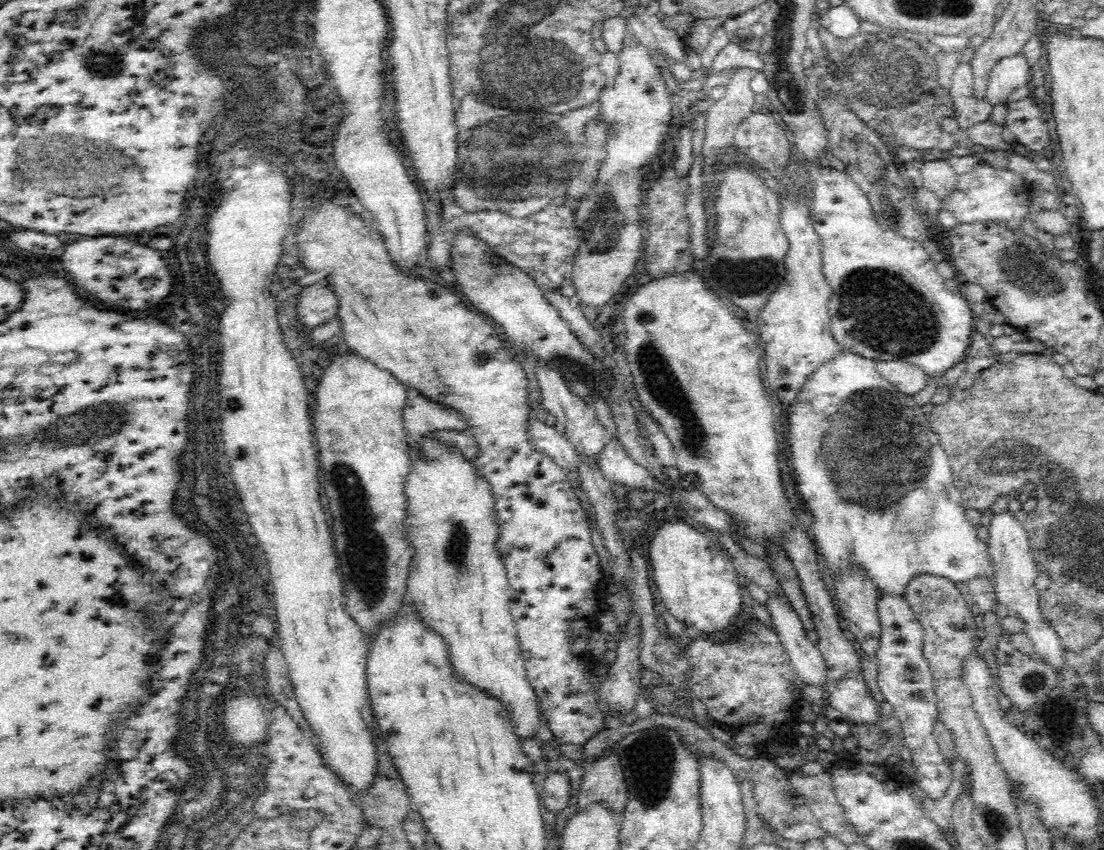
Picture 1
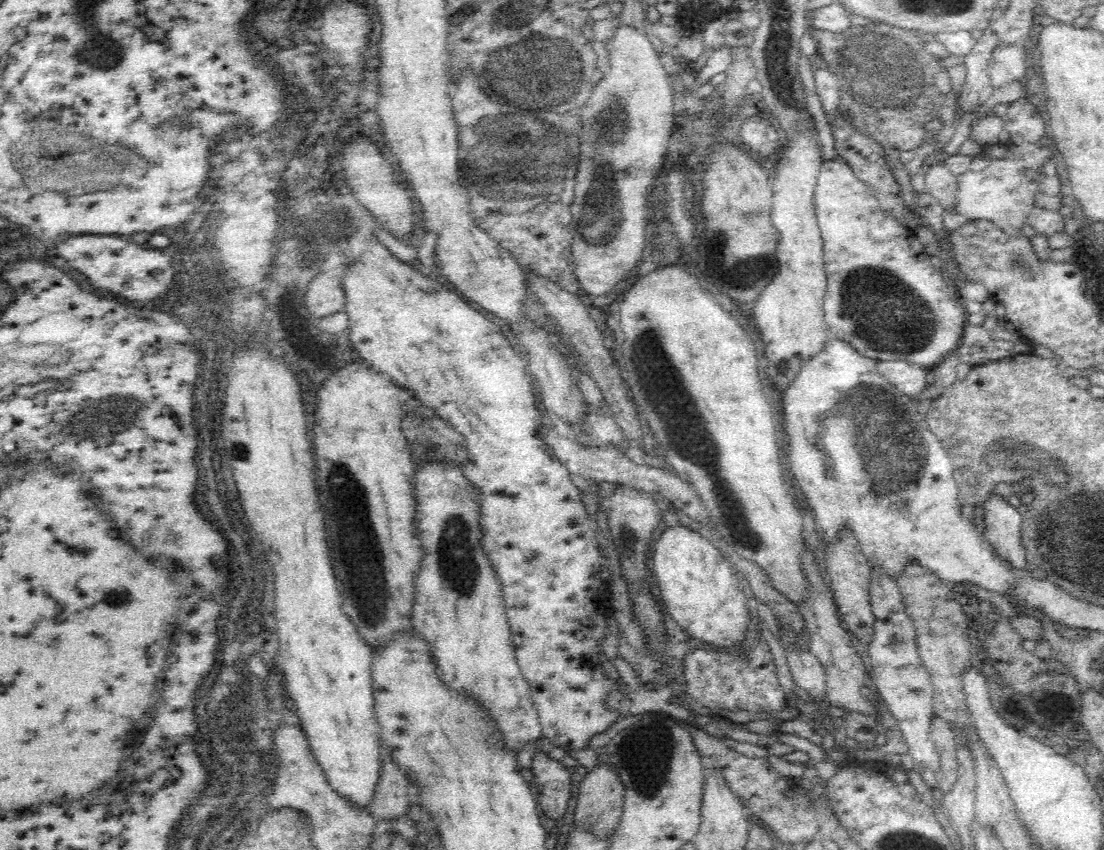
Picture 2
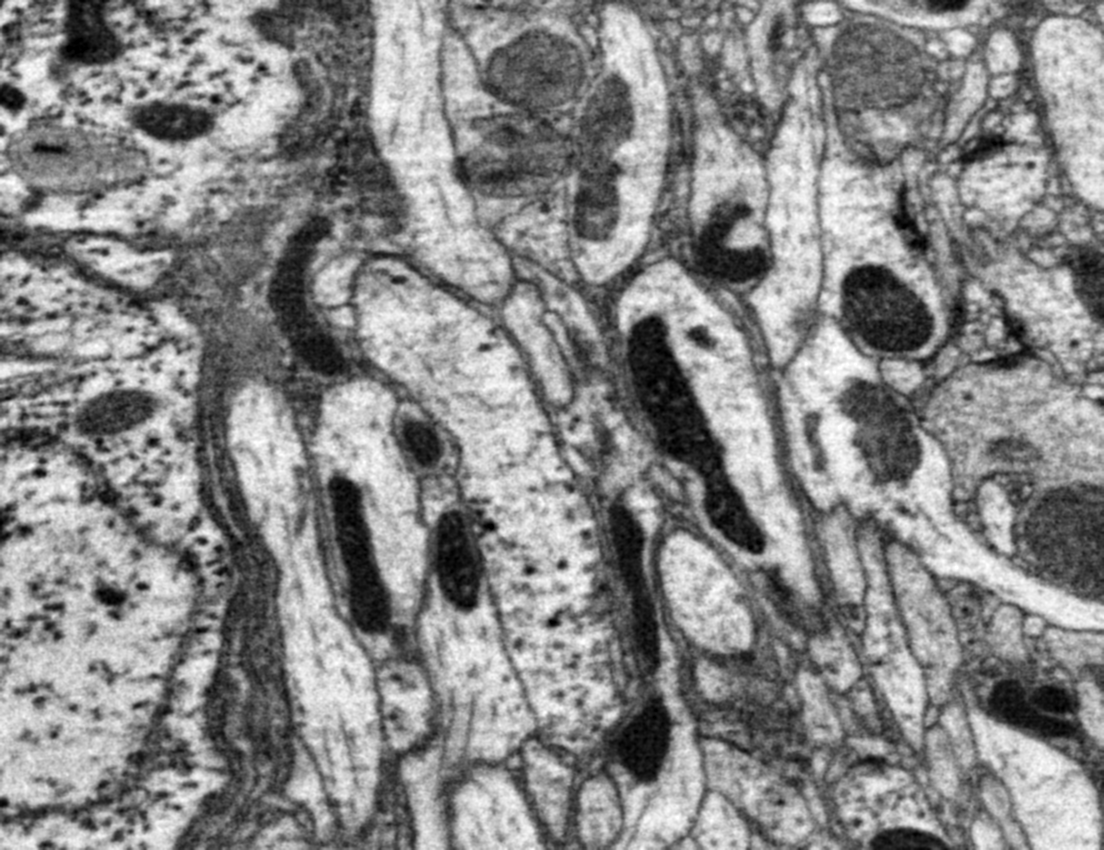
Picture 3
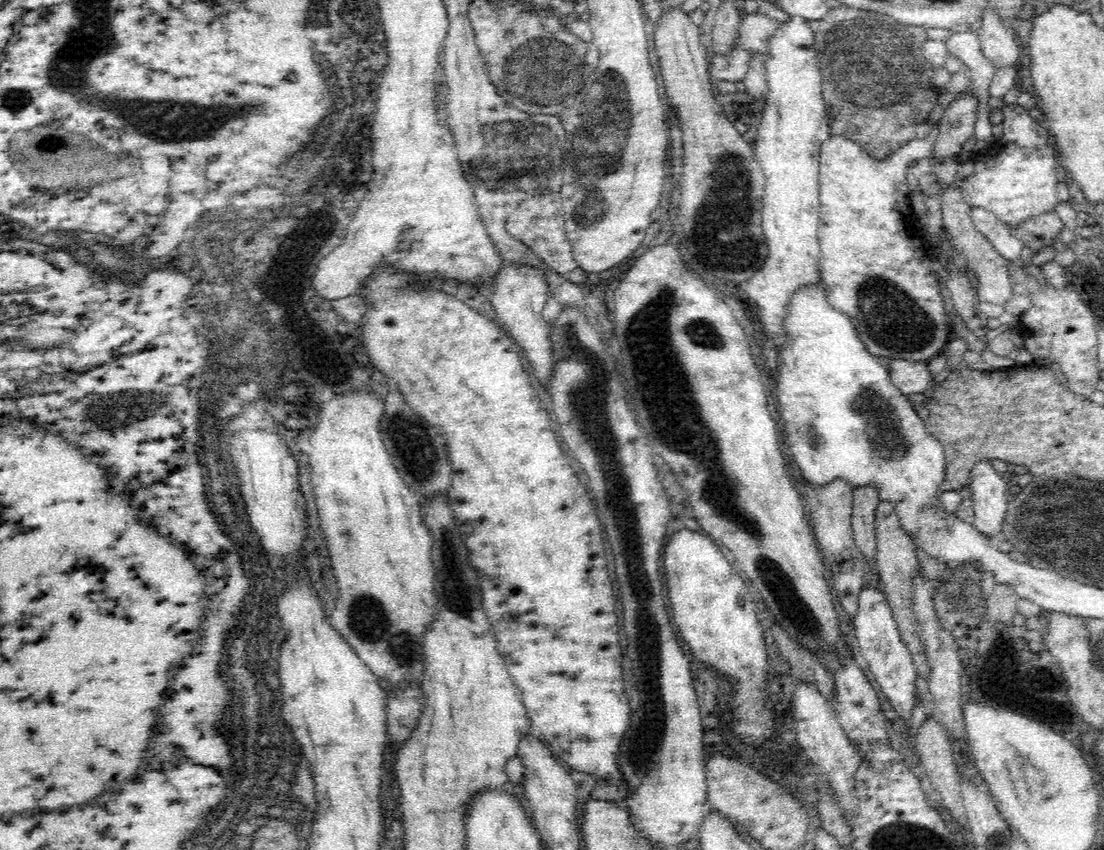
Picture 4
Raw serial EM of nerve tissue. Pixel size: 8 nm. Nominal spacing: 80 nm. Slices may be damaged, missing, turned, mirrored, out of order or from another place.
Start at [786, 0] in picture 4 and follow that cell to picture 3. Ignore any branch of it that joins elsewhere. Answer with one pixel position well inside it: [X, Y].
[827, 13]

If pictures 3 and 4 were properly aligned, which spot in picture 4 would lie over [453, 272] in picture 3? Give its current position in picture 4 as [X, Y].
[453, 270]

